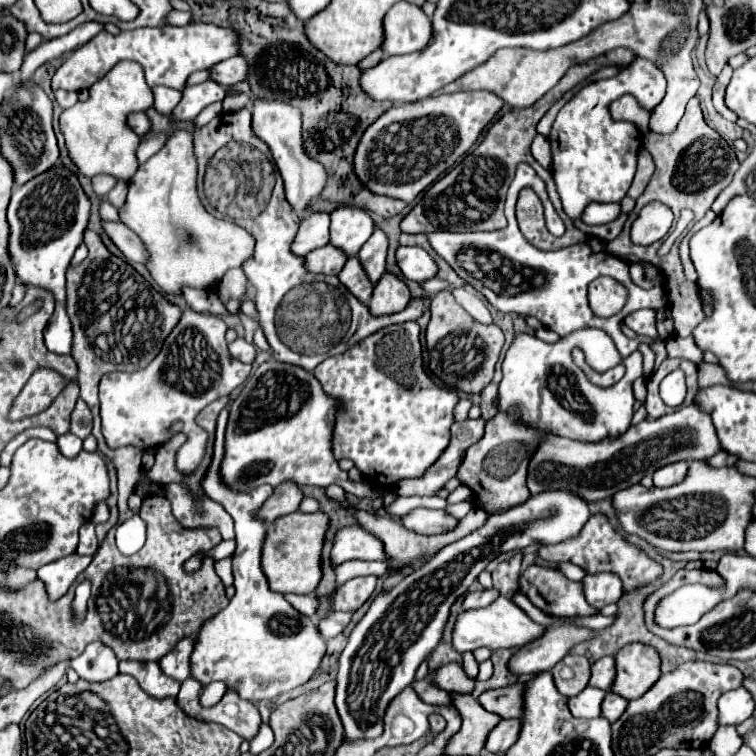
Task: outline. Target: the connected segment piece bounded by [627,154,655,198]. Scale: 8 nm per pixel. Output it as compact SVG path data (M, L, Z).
M638 154L637 174L635 180L627 192L629 198L639 198L647 186L647 182L651 180L651 174L655 172L655 164L650 154Z

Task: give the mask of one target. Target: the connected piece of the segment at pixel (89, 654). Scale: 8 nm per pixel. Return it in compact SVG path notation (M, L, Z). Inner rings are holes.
M91 642L81 656L71 660L71 668L79 674L79 678L89 682L103 682L119 674L115 652L103 642Z

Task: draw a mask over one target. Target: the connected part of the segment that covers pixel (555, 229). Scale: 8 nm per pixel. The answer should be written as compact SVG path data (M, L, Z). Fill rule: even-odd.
M519 164L517 174L509 186L507 198L505 198L505 216L507 216L507 228L495 230L495 232L433 232L427 234L433 250L443 256L449 266L465 280L469 282L475 290L479 290L493 308L499 312L507 314L519 314L519 316L535 316L537 320L543 322L549 330L557 332L559 336L567 336L573 330L581 328L599 328L611 336L615 342L617 350L621 356L629 356L631 352L637 350L640 343L648 345L653 342L663 341L661 336L655 340L647 336L638 335L635 339L627 338L621 330L621 324L625 316L629 316L635 310L641 308L665 308L667 306L667 296L663 288L639 288L631 276L629 276L629 262L623 258L613 256L611 252L593 252L589 244L573 244L567 248L559 248L555 252L543 252L531 246L525 236L521 234L515 218L515 204L517 196L523 188L531 188L539 200L543 200L545 208L545 220L547 220L547 230L553 236L563 236L563 220L557 216L553 210L547 192L545 192L545 182L535 174L535 170L529 164ZM599 276L611 276L625 284L629 290L629 300L623 308L623 312L611 316L611 318L599 318L591 312L589 302L587 302L587 284Z

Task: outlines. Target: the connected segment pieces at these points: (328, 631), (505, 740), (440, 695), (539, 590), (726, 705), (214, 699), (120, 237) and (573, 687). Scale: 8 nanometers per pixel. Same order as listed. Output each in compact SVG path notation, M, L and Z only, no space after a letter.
M340 611L333 612L333 614L331 614L331 616L327 616L325 620L319 620L319 622L317 622L317 626L319 626L319 630L321 630L323 638L325 638L325 640L329 640L329 638L333 638L333 636L341 634L341 632L347 628L349 618L351 618L351 614L345 614L345 612Z
M521 718L519 720L501 720L497 724L495 730L491 730L487 742L485 742L485 750L487 752L507 752L511 748L511 744L515 744L519 740L519 730L521 730Z
M429 680L413 682L411 686L413 686L413 690L419 694L419 698L421 698L423 702L427 702L427 704L435 704L435 706L439 706L439 704L441 704L441 706L453 704L453 702L451 702L451 696L449 696L443 688L431 684Z
M531 564L519 576L519 582L517 584L519 584L519 592L527 594L527 598L531 602L535 602L535 606L539 610L543 610L545 614L549 614L549 616L555 616L555 618L587 618L587 616L599 614L583 598L583 584L569 580L557 566L551 566L551 564L545 564L545 566Z
M745 688L731 690L719 698L719 726L739 726L755 712L755 702Z
M213 682L211 686L205 686L205 688L203 688L203 694L201 694L201 704L203 704L203 706L213 706L213 704L217 704L217 702L223 698L225 690L227 690L227 688L225 688L221 682Z
M103 222L103 228L115 242L115 246L125 254L125 258L147 264L147 248L143 246L143 242L139 242L139 236L135 236L127 226L123 226L123 222Z
M569 654L557 666L551 668L551 676L555 680L557 690L567 698L571 698L589 686L589 678L591 678L589 670L591 670L591 662L585 656Z

